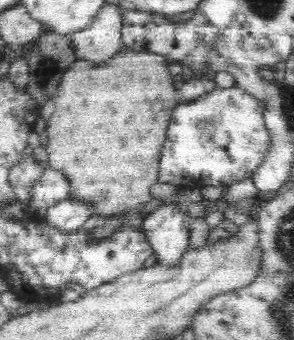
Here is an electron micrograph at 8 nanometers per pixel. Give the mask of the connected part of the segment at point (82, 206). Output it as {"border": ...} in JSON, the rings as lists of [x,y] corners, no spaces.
{"border":[[[69,198],[49,207],[43,218],[51,227],[71,233],[83,228],[83,223],[94,215],[93,210],[91,205]]]}

